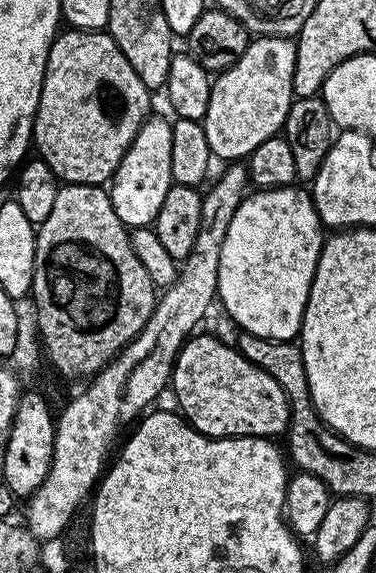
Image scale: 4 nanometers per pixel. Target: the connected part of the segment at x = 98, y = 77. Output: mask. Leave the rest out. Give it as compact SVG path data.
M66 28L53 38L49 58L45 68L45 78L41 84L39 107L33 120L33 140L36 156L51 167L53 174L70 185L104 186L119 167L123 155L131 147L135 135L143 123L151 116L149 110L151 91L135 75L131 63L127 63L123 51L115 39L105 31Z

